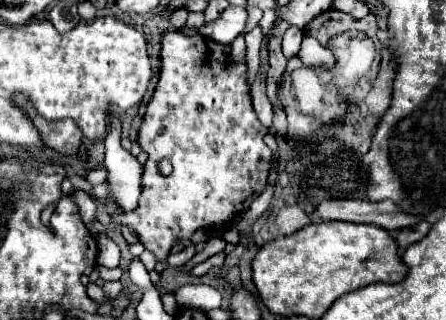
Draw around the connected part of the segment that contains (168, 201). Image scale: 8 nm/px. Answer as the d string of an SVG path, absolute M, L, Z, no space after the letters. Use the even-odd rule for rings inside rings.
M168 30L162 36L160 78L146 106L146 114L136 140L148 154L148 160L144 164L142 194L136 210L110 214L114 224L132 226L138 234L138 240L158 258L158 262L164 262L168 258L172 240L190 240L190 236L200 228L224 228L238 214L246 212L252 198L256 194L262 194L266 188L272 150L264 144L268 128L260 124L252 108L246 72L246 58L236 60L232 56L230 44L220 44L200 34L182 34L178 30ZM160 158L168 158L172 162L174 170L170 176L162 176L158 172L156 164Z

